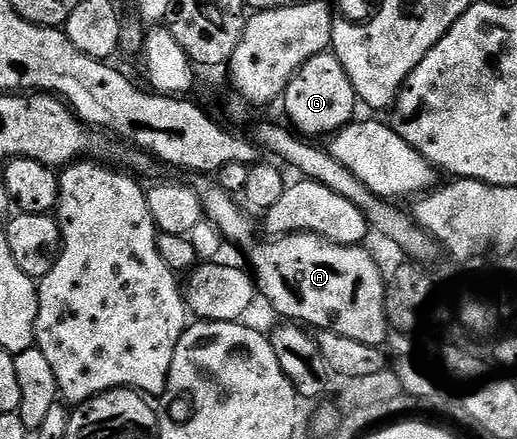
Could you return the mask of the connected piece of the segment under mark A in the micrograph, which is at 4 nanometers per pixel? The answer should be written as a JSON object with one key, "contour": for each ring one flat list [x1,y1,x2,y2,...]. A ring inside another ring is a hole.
{"contour":[[283,235,270,238,269,243,257,243,249,251,251,274,256,282,260,298,266,299,285,321,308,325,317,331,340,333,363,341,363,345,381,347,384,339,391,335,389,320,385,318,385,281,377,263,365,252,364,246,348,247,335,245,318,235]]}

